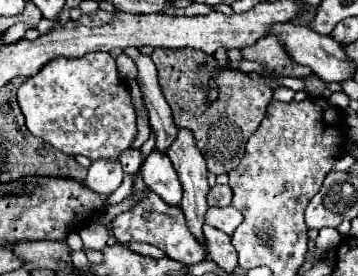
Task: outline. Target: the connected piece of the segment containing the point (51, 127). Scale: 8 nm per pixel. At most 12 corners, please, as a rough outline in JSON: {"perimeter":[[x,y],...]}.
{"perimeter":[[109,53],[51,59],[17,89],[27,129],[117,159],[135,109]]}

